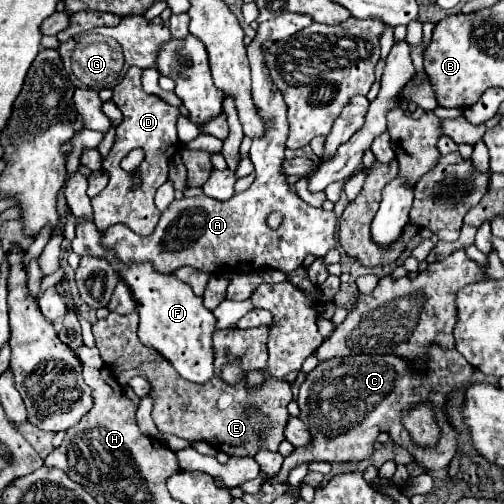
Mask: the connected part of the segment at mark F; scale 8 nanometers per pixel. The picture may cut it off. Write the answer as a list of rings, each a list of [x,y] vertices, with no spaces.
[[[82,222],[76,226],[76,238],[72,240],[72,250],[80,256],[94,254],[106,258],[120,272],[122,280],[128,284],[138,304],[138,314],[140,314],[138,336],[142,344],[158,350],[164,358],[168,358],[174,364],[176,372],[190,382],[204,384],[214,376],[212,336],[216,332],[216,318],[208,308],[204,308],[200,296],[196,296],[184,282],[176,280],[174,276],[158,274],[150,264],[140,264],[140,266],[120,264],[112,252],[102,248],[100,230],[94,226],[94,222]]]

